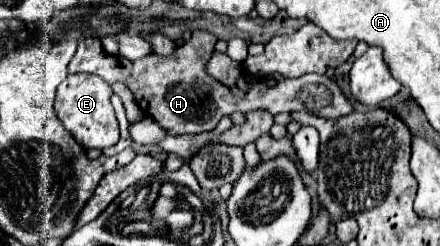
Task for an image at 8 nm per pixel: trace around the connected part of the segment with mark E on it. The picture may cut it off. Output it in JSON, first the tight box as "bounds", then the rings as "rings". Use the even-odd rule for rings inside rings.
{"bounds":[55,73,119,149],"rings":[[[77,73],[69,75],[57,89],[57,99],[55,99],[55,111],[57,117],[61,119],[63,127],[75,137],[79,145],[85,149],[105,149],[117,143],[119,139],[119,123],[115,119],[115,111],[111,107],[111,95],[113,89],[109,83],[103,79],[97,79],[93,73]]]}

